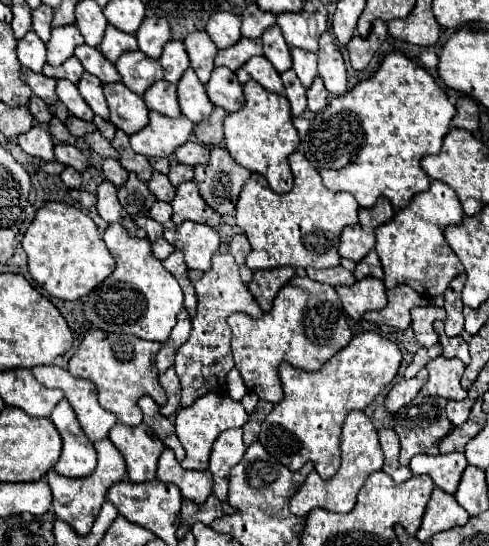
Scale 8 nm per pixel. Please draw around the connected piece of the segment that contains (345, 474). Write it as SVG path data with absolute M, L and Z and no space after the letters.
M352 410L346 416L344 428L342 428L342 446L340 448L342 448L340 470L330 480L322 480L318 476L318 472L312 470L310 476L306 478L306 482L302 484L302 488L290 500L290 512L292 514L306 516L314 508L324 508L330 512L350 512L356 504L358 490L364 486L366 478L384 466L384 456L382 456L382 450L378 444L376 428L374 428L372 420L362 410Z

